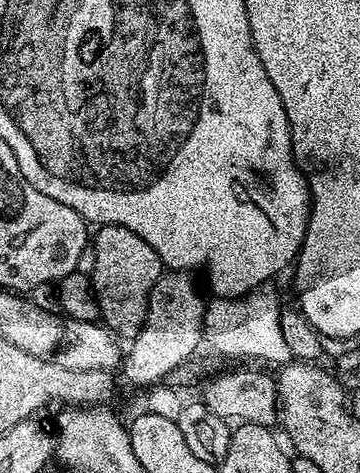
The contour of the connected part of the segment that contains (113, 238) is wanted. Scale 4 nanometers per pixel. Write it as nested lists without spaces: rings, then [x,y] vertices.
[[[104,225],[97,231],[100,231],[94,235],[97,261],[90,278],[100,300],[100,319],[117,336],[135,337],[148,316],[148,298],[162,274],[160,258],[150,245],[146,245],[146,241],[142,241],[142,237],[138,237],[138,233],[130,229]]]

